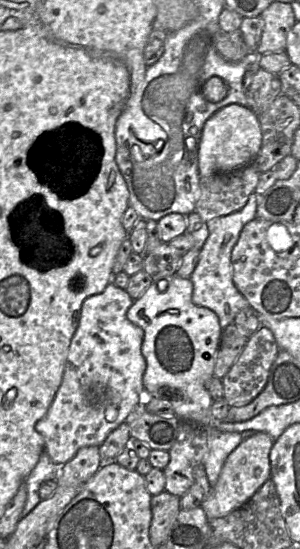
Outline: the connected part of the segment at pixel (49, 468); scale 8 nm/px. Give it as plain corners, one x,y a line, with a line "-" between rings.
44,450
35,468
24,480
27,489
27,499
22,512
22,518
27,516
39,504
41,484
48,480
57,479
60,467
51,460

